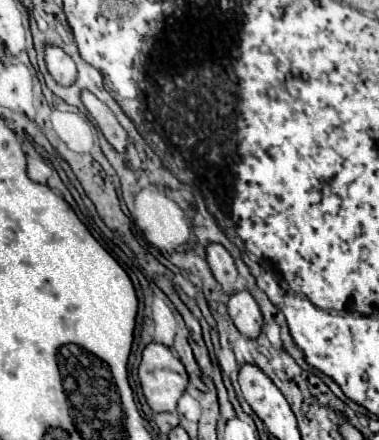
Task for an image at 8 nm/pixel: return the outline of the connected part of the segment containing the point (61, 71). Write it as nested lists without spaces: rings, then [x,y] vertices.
[[[47,46],[45,48],[45,62],[47,62],[49,74],[55,78],[57,84],[61,84],[61,86],[75,84],[75,76],[77,76],[75,62],[61,48]]]

